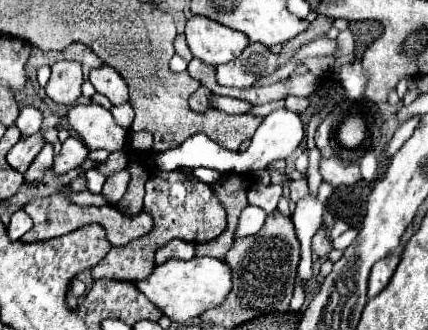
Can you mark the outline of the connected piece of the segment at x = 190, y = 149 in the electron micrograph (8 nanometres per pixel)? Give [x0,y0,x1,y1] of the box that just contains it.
[150,108,304,172]

